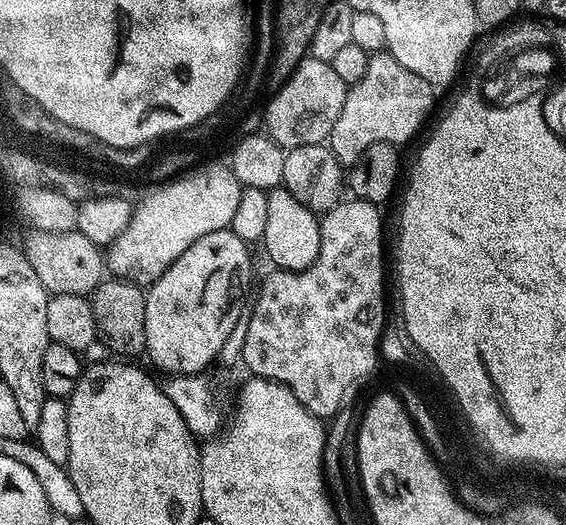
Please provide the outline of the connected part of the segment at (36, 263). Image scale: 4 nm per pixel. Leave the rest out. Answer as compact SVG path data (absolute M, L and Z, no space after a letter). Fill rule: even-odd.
M30 231L23 251L27 262L31 262L31 270L39 274L39 282L54 296L59 294L75 294L88 297L101 285L107 276L107 260L102 249L91 238L81 231L40 232ZM106 268L106 272L105 272Z

